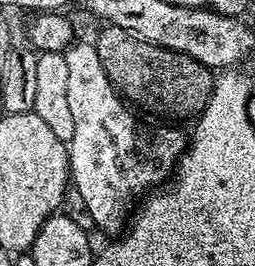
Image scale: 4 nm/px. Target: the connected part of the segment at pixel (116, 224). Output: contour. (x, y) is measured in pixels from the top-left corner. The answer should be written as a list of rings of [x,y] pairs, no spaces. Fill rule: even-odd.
[[[82,39],[75,40],[74,44],[66,50],[66,62],[68,63],[68,103],[72,110],[72,119],[76,119],[76,131],[72,131],[72,139],[68,143],[68,152],[70,155],[70,179],[72,182],[72,189],[78,192],[78,197],[82,200],[84,208],[90,212],[90,217],[94,220],[94,225],[102,233],[114,233],[110,235],[118,235],[127,228],[128,218],[131,216],[132,208],[130,209],[130,189],[146,189],[145,191],[154,191],[159,187],[165,186],[171,180],[172,174],[175,172],[179,157],[186,152],[188,148],[187,134],[182,134],[177,129],[177,124],[174,123],[154,123],[158,125],[149,125],[146,121],[141,121],[137,117],[139,114],[124,100],[121,93],[114,88],[112,82],[108,77],[108,71],[104,69],[104,63],[100,63],[100,55],[98,54],[97,44],[90,45]]]

